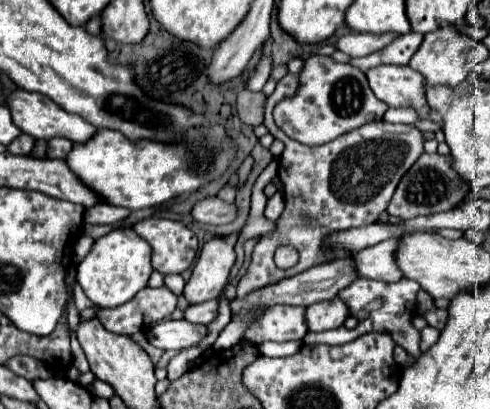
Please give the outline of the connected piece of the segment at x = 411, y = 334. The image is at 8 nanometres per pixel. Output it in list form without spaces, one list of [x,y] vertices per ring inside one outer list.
[[[357,278],[351,286],[347,286],[345,290],[341,290],[337,296],[347,304],[349,308],[349,314],[353,318],[359,320],[357,328],[353,330],[345,330],[345,328],[337,328],[337,330],[331,330],[331,332],[321,332],[319,338],[325,340],[327,344],[345,344],[349,340],[355,340],[359,336],[363,336],[365,332],[387,332],[391,334],[391,338],[395,340],[395,362],[404,367],[413,365],[416,359],[413,356],[419,356],[419,354],[426,352],[439,338],[440,332],[431,327],[426,326],[423,330],[415,330],[413,328],[413,318],[417,316],[417,292],[419,292],[419,284],[409,280],[409,278],[403,278],[399,282],[383,282],[383,280],[371,280],[371,278]]]

